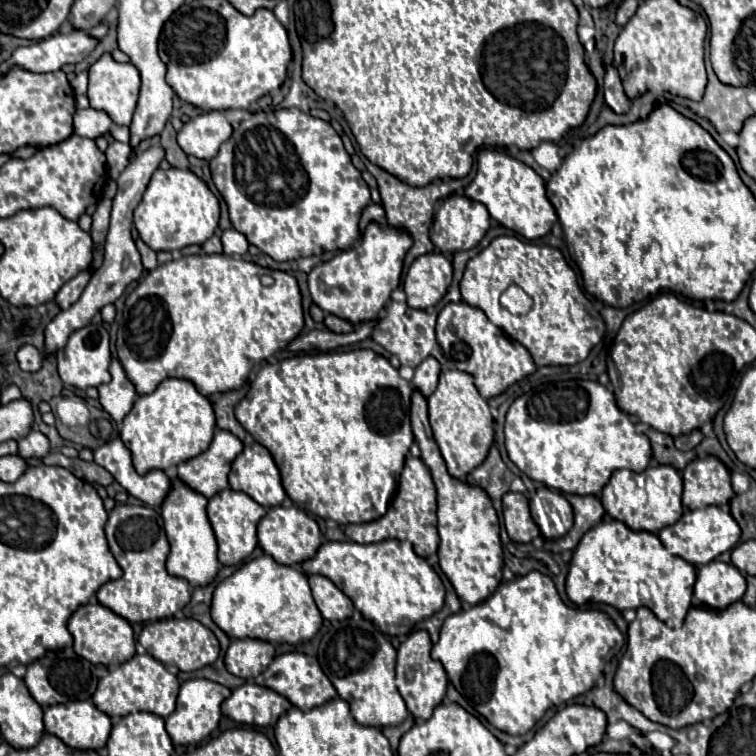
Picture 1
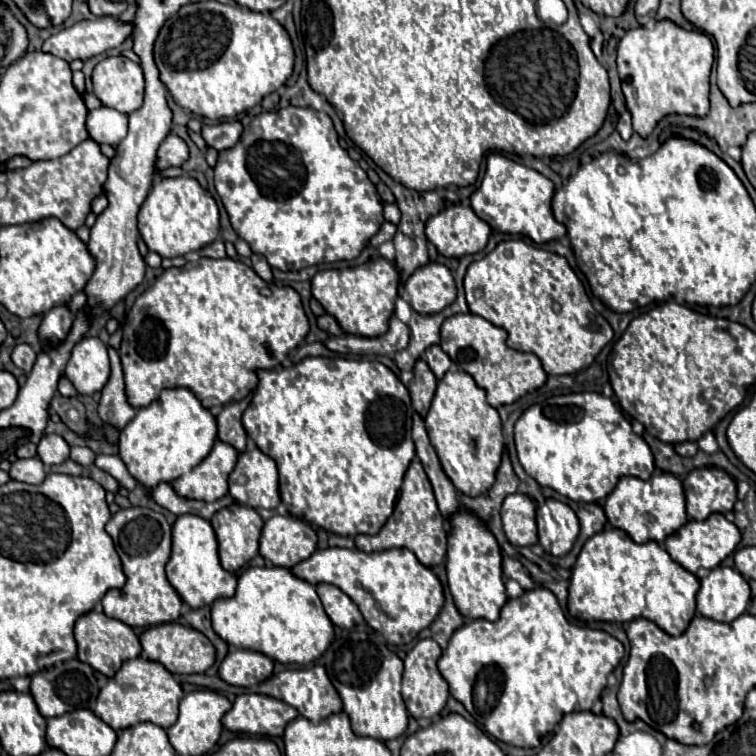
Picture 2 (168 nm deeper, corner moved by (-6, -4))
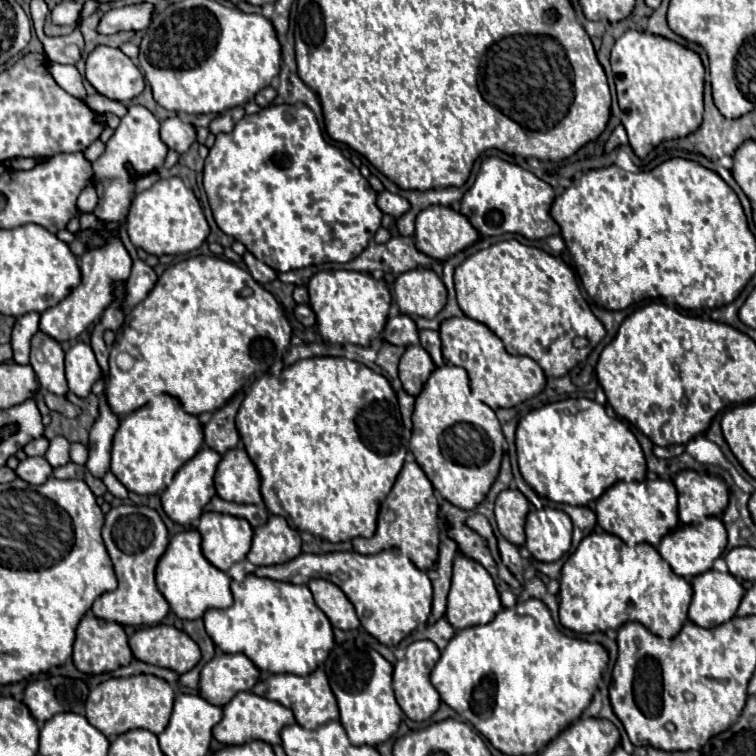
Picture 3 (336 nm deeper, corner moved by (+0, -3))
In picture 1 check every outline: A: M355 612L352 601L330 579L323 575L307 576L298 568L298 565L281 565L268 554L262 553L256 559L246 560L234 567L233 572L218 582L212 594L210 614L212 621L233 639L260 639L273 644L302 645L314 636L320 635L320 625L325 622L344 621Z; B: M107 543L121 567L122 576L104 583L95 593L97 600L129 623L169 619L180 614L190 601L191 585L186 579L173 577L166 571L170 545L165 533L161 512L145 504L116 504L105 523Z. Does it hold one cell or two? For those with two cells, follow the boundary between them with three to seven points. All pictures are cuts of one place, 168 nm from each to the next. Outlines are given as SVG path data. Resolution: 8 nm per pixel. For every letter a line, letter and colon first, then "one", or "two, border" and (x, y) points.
A: two, border (307, 576), (312, 598), (325, 621)
B: one

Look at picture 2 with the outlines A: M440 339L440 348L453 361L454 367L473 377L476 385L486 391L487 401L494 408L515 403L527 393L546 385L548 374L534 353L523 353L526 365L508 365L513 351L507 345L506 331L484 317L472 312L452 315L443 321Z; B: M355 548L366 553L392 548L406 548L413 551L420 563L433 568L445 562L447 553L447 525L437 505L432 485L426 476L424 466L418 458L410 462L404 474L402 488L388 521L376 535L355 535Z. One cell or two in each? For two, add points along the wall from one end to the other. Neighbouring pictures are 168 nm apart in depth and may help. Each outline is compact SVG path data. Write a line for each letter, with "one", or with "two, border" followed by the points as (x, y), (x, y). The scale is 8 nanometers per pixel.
A: one
B: one

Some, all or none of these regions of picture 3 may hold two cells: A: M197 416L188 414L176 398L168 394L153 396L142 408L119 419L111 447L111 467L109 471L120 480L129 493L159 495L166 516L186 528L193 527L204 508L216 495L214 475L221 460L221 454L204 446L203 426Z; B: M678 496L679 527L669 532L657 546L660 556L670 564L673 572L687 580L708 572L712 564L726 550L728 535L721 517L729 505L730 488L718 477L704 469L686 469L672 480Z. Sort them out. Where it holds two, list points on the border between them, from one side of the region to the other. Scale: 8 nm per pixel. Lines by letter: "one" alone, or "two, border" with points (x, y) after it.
A: two, border (203, 445), (173, 475), (171, 481), (160, 492), (160, 495)
B: two, border (720, 517), (708, 516), (694, 524), (680, 524)

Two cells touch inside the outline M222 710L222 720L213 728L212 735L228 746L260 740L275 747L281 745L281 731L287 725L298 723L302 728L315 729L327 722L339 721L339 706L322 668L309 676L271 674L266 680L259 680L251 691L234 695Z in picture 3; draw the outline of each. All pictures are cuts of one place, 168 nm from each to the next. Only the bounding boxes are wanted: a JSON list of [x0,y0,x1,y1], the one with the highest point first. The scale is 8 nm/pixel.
[[251,668,339,729],[212,691,296,747]]

